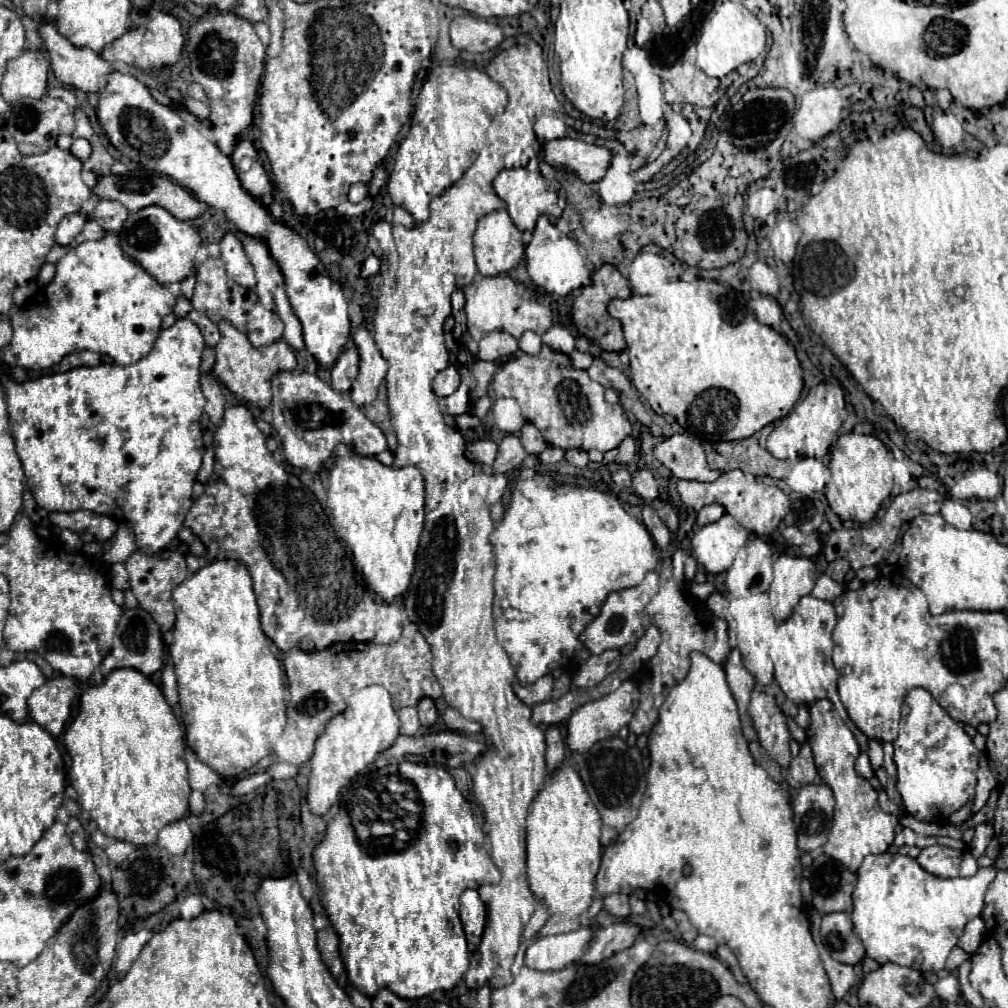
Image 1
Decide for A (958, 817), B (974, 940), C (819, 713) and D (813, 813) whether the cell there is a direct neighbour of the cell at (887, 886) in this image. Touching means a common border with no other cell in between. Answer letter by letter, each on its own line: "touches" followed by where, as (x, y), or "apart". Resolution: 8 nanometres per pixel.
A: apart
B: touches (962, 931)
C: touches (868, 855)
D: apart

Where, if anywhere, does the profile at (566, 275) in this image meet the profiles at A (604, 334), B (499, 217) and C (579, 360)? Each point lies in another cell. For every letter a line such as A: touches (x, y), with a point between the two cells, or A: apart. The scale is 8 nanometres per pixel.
A: touches (585, 285)
B: touches (524, 253)
C: apart

